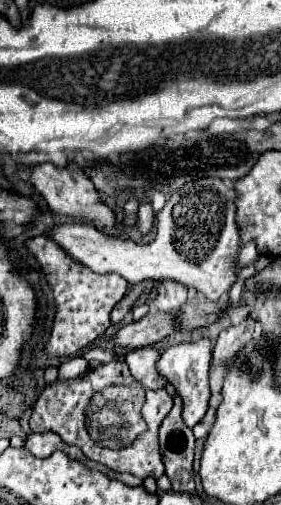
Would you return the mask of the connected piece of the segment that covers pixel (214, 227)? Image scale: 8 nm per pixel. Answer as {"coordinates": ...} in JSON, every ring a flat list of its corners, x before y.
{"coordinates":[[199,178,167,198,165,206,159,210,167,212,167,216,159,216,157,236,151,244,141,246,131,240,109,238,87,224,59,224,47,230,47,236,73,260,85,264,93,272,117,272,129,284,143,280,171,280,185,288,195,288,207,300,215,302,227,298,241,270,255,264,261,256,253,240,241,240,235,200,237,190,233,184,221,178]]}

